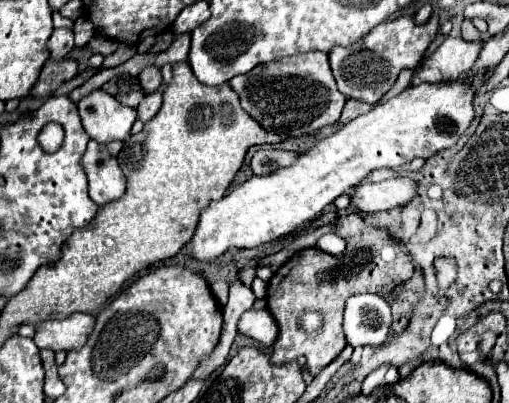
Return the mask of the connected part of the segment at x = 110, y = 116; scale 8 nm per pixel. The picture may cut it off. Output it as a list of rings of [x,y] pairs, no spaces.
[[[93,90],[91,94],[83,96],[77,108],[85,132],[101,144],[125,140],[133,122],[137,120],[137,112],[133,108],[123,106],[103,90]]]

